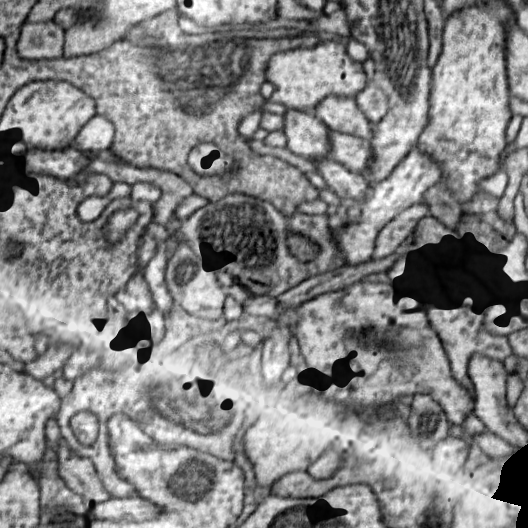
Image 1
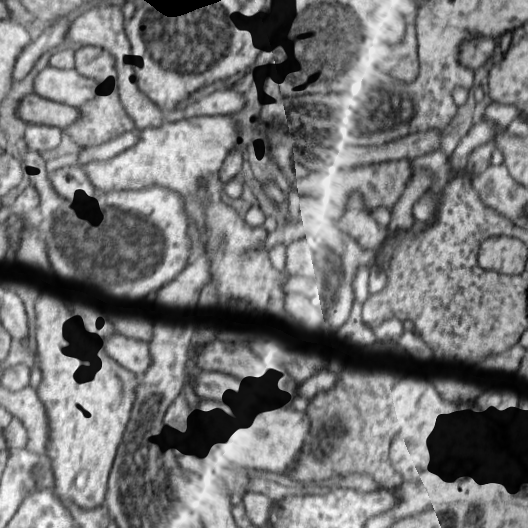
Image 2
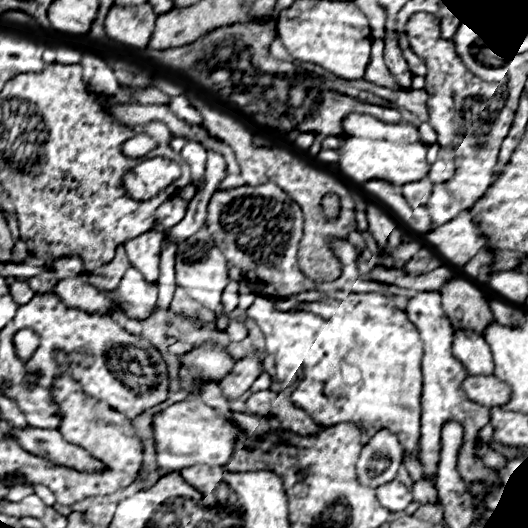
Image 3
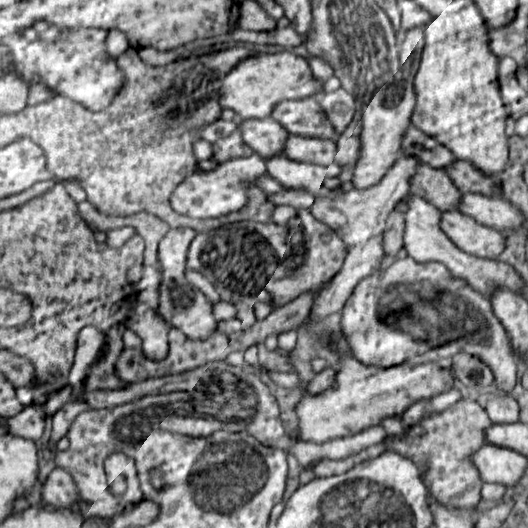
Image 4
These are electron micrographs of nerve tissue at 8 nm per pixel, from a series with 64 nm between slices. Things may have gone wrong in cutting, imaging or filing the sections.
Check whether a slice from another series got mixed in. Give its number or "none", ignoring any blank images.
none

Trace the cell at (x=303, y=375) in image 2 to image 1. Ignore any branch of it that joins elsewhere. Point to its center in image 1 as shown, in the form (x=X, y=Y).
(x=273, y=122)

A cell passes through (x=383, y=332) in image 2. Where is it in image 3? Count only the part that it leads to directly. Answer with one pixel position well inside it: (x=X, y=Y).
(x=195, y=156)

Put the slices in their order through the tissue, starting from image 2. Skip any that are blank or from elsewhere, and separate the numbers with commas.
2, 4, 1, 3

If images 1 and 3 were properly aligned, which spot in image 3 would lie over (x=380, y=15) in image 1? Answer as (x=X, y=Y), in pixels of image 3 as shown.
(x=459, y=112)

